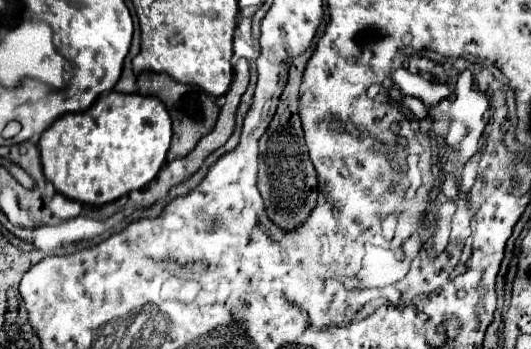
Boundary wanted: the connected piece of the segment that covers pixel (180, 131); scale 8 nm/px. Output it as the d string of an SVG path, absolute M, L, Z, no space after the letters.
M141 73L137 83L139 83L141 95L159 97L165 103L165 107L169 109L169 115L173 119L173 141L171 141L171 149L169 149L169 161L185 157L189 151L195 149L195 145L199 143L201 137L205 137L213 131L215 121L219 117L219 107L217 107L215 99L209 93L205 93L203 89L199 89L195 85L177 83L175 79L171 79L165 73Z

